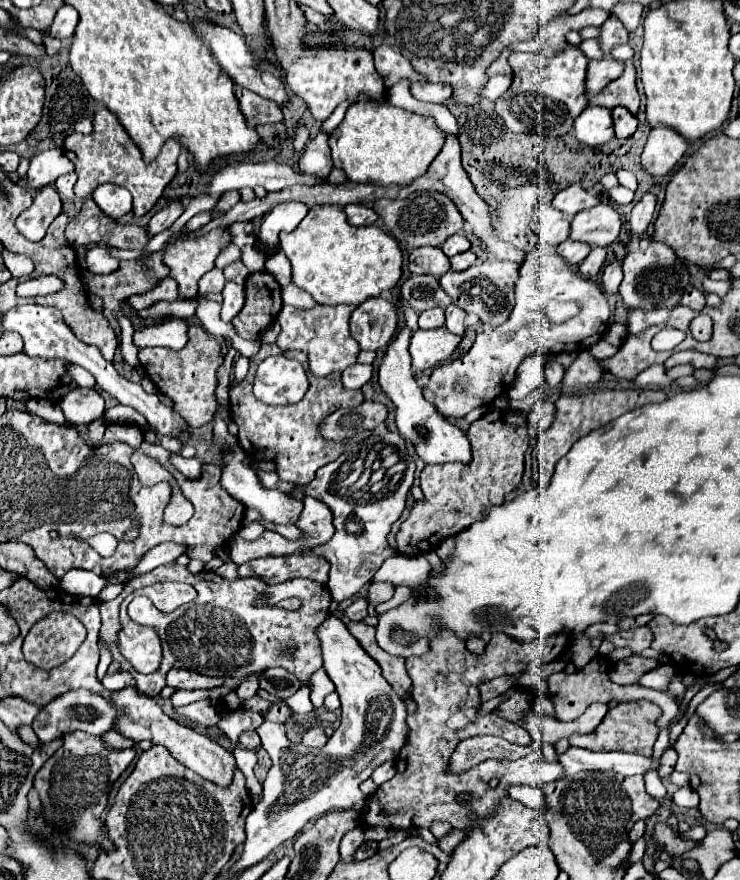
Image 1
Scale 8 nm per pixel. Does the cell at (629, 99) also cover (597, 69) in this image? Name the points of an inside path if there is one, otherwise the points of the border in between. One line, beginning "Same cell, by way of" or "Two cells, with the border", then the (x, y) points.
Two cells, with the border (589, 97), (599, 94), (611, 81), (619, 78), (623, 74), (625, 61)

